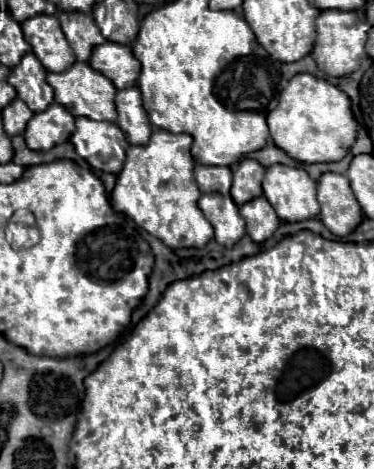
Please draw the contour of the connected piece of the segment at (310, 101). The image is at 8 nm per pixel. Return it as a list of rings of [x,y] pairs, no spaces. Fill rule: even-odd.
[[[309,73],[295,75],[287,83],[279,105],[267,115],[267,125],[275,145],[301,163],[341,161],[357,137],[357,121],[353,119],[349,97],[335,85]]]

